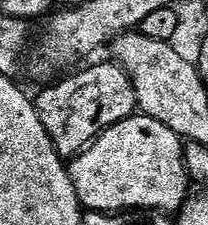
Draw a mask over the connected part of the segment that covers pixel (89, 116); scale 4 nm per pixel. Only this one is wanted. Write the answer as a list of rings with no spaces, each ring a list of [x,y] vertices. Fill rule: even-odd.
[[[113,60],[90,66],[71,78],[65,78],[47,85],[50,87],[40,91],[38,98],[36,94],[36,105],[56,152],[63,160],[72,160],[87,150],[103,132],[112,128],[112,124],[120,124],[120,120],[131,118],[138,110],[138,101],[132,80]]]

